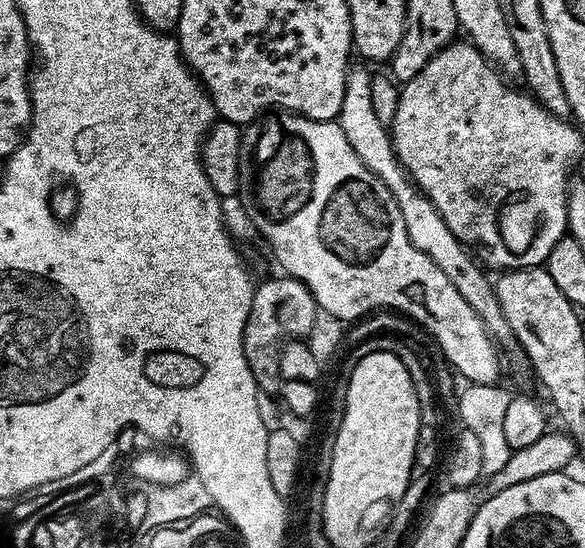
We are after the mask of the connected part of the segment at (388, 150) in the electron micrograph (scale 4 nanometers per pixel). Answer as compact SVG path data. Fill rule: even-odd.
M356 67L349 68L346 75L346 91L342 95L342 107L338 120L346 139L350 139L350 147L354 147L358 159L362 159L362 163L366 163L366 167L370 167L370 171L374 171L374 175L382 179L390 195L394 195L398 203L398 211L402 211L402 223L406 223L406 235L410 235L410 243L414 243L414 247L418 247L418 251L422 251L422 255L426 255L426 259L430 259L430 263L434 263L434 267L438 267L438 271L442 271L442 275L446 275L446 279L454 283L458 295L462 295L462 299L466 299L466 303L474 307L474 315L482 319L486 331L497 346L501 350L515 350L517 348L516 336L514 331L510 331L510 323L506 323L506 317L502 315L493 278L487 277L489 274L485 266L473 256L467 245L463 245L452 234L450 227L446 227L434 203L430 203L427 195L417 187L411 177L405 173L404 168L400 166L389 130L378 119L378 115L374 115L374 102L370 100L372 79L371 72L367 73L366 70L356 69Z

